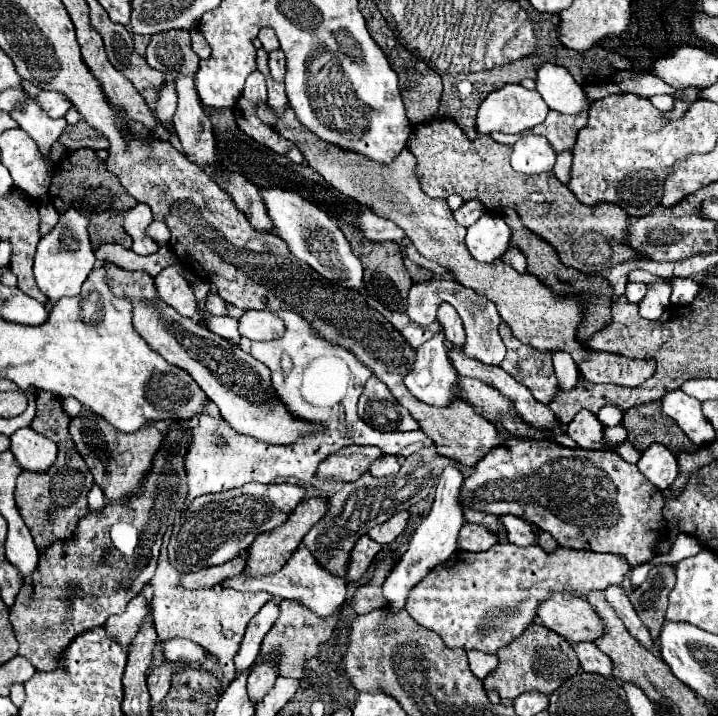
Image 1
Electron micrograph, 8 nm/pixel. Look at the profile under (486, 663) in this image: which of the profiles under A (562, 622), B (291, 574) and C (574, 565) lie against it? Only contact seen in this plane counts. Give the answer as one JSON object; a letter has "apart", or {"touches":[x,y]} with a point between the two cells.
{"A":"apart","B":"apart","C":{"touches":[481,651]}}

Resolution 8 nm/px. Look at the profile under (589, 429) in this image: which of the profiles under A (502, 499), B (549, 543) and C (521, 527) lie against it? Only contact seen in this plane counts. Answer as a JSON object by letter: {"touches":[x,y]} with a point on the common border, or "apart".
{"A":{"touches":[588,448]},"B":"apart","C":"apart"}

